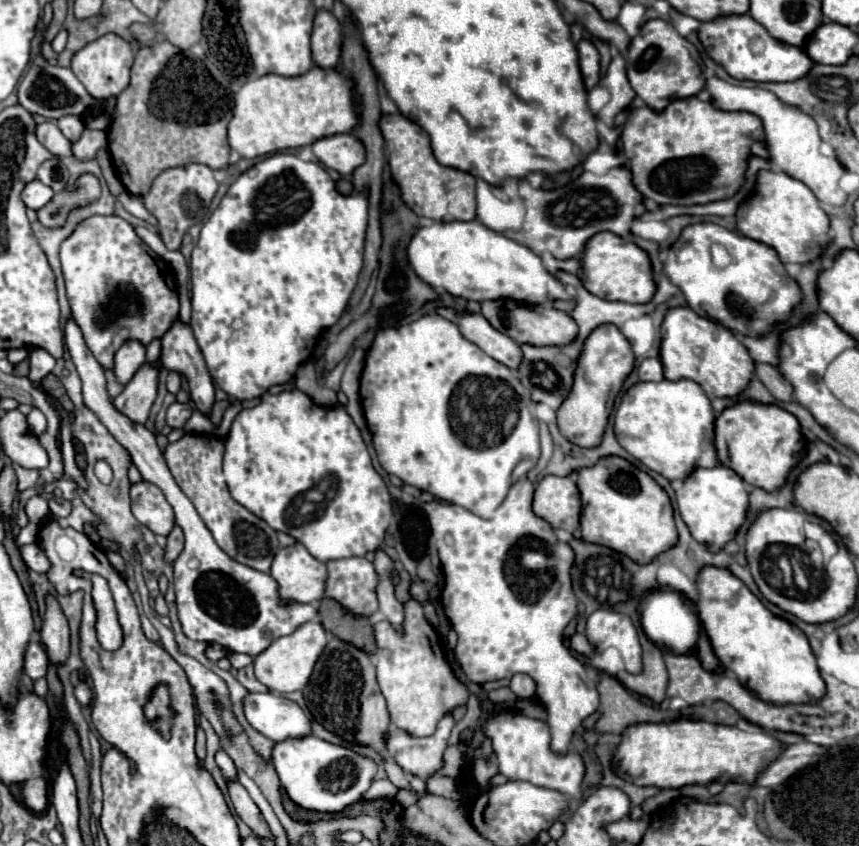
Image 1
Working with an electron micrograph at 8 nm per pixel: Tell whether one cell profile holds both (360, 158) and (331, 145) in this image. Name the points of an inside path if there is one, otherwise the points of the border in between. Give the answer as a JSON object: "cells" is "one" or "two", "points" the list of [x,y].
{"cells":"one","points":[[344,153]]}

